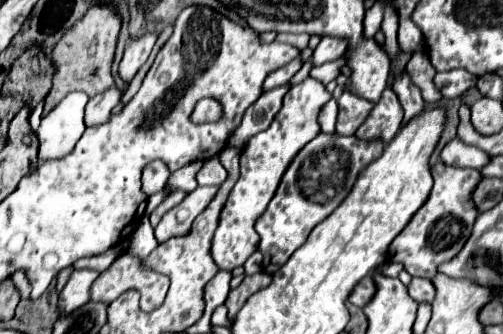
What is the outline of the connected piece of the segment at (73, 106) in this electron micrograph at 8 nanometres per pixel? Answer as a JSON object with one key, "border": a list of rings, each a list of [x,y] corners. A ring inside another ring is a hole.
{"border":[[[68,93],[56,107],[52,107],[46,115],[42,115],[38,127],[40,151],[38,157],[46,159],[62,159],[68,155],[76,141],[82,137],[84,125],[84,107],[88,103],[88,95],[84,93]]]}

